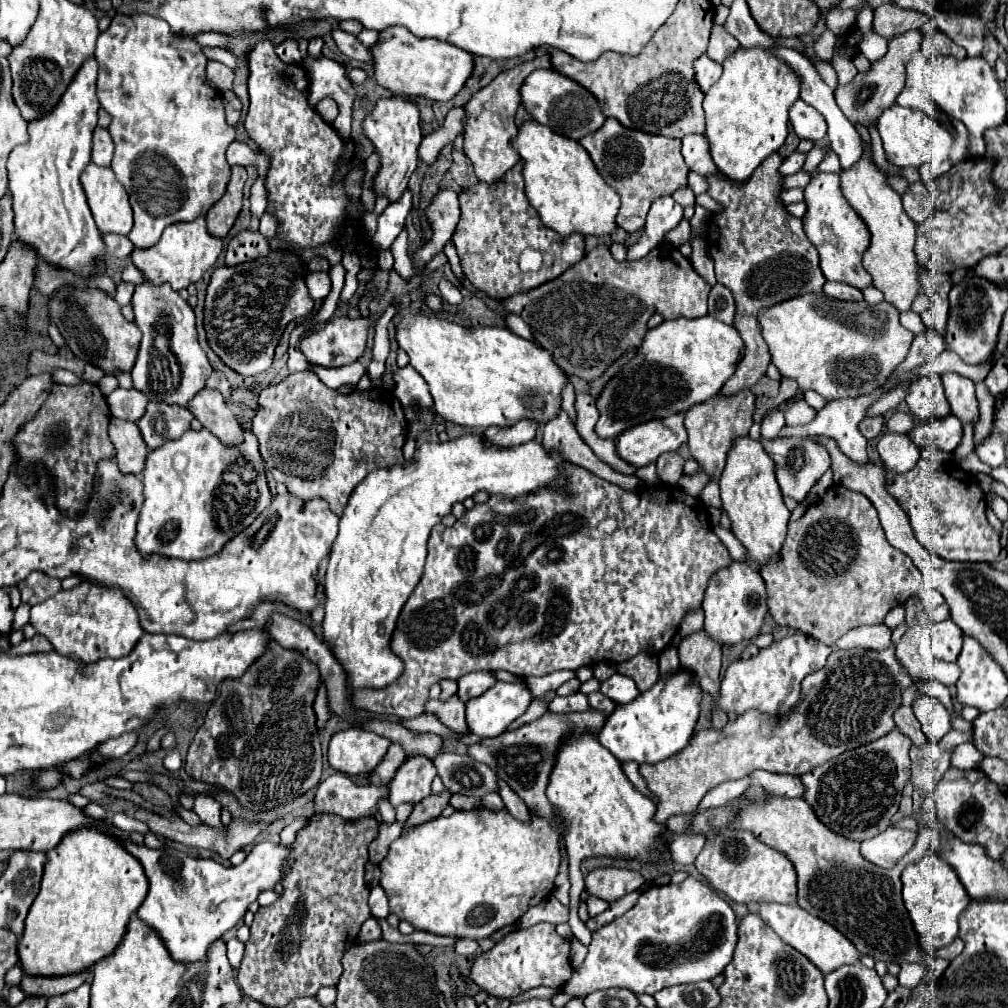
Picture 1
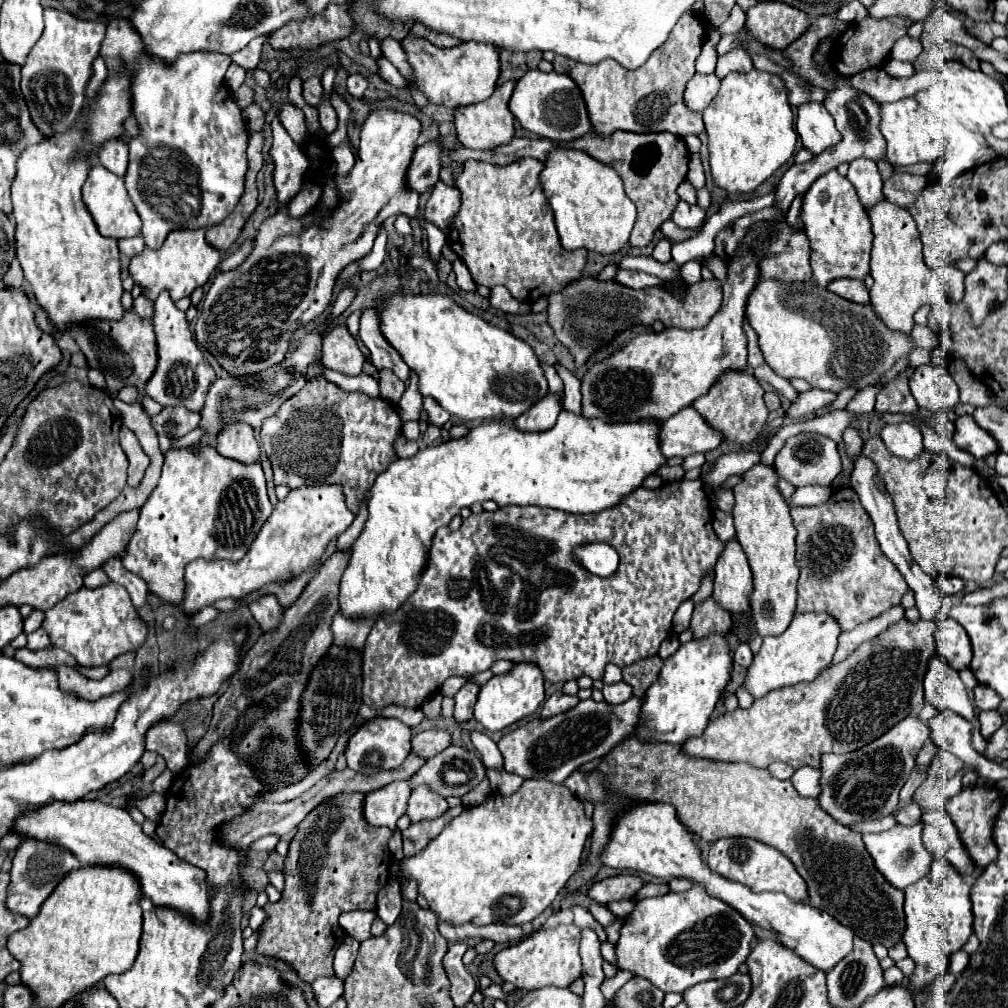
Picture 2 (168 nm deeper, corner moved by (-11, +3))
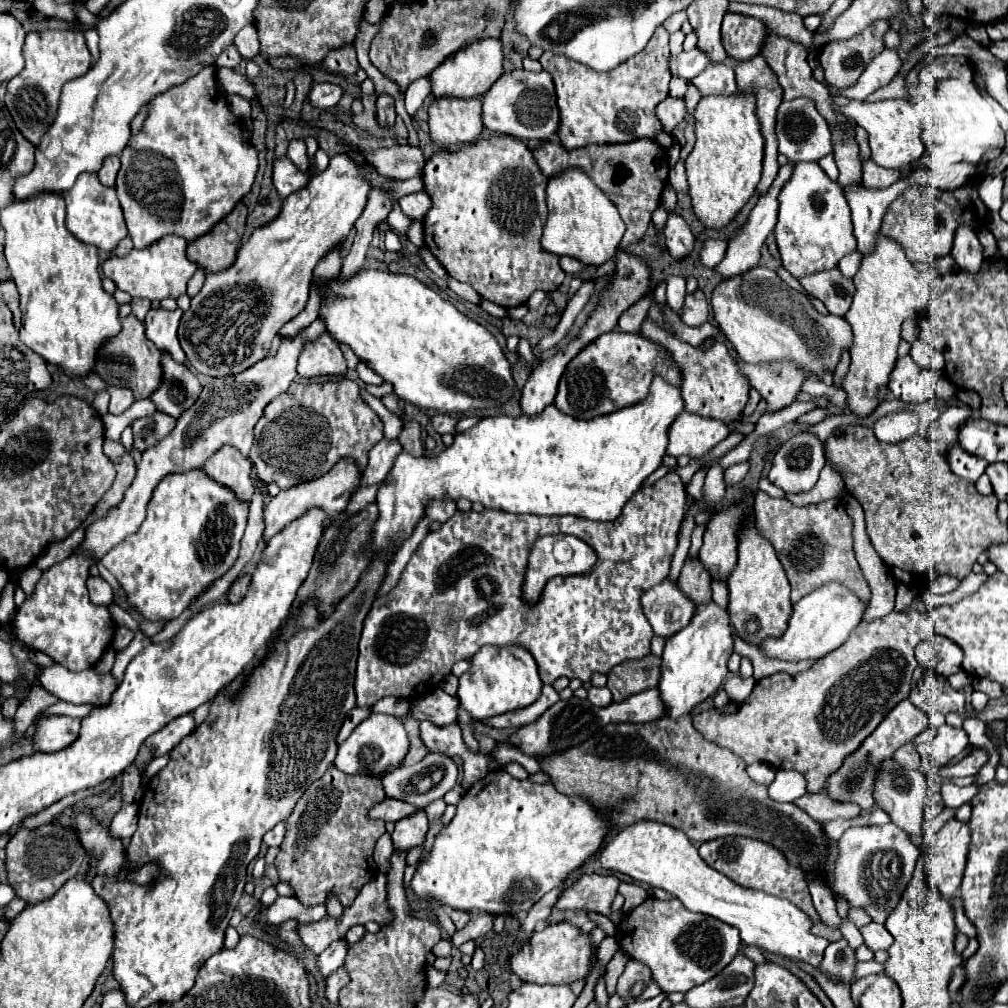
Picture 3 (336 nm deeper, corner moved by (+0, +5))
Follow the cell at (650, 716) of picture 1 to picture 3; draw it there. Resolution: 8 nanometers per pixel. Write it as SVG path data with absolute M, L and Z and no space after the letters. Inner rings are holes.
M716 602L700 604L688 626L666 640L662 654L662 678L658 690L662 690L664 704L668 706L668 716L678 718L688 714L696 704L704 702L708 696L716 694L722 680L728 674L726 662L734 652L734 634L728 620L728 610L720 608Z

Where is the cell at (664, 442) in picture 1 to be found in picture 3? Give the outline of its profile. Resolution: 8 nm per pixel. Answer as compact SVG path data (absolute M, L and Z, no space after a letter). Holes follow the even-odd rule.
M682 412L670 428L668 454L700 458L708 454L718 442L728 438L728 434L730 428L720 420Z

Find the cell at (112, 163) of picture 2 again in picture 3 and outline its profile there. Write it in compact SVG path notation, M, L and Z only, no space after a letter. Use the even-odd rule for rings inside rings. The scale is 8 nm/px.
M108 156L108 158L104 160L100 172L98 172L100 182L102 182L104 186L114 186L118 170L120 170L120 160L118 160L118 156Z

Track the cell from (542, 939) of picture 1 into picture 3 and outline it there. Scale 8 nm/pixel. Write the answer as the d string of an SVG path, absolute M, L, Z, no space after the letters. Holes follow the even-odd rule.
M570 922L548 924L536 930L516 954L510 956L510 968L522 982L534 984L572 984L574 980L586 978L590 972L590 958L594 954L594 942L590 934L584 934L578 926Z

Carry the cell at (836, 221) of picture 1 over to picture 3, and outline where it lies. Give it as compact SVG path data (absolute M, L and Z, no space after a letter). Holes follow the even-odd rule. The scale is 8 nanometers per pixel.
M796 162L792 176L778 194L778 222L774 226L774 238L782 256L782 266L796 278L814 274L820 270L836 268L836 262L856 250L856 238L852 238L850 208L838 182L832 182L818 164Z

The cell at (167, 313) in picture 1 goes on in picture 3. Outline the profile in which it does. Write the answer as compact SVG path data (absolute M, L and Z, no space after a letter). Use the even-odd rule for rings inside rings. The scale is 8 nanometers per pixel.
M168 354L162 356L162 366L164 366L164 382L150 398L154 400L160 412L178 418L184 410L192 406L192 402L196 402L202 386L198 378L184 364L174 362Z

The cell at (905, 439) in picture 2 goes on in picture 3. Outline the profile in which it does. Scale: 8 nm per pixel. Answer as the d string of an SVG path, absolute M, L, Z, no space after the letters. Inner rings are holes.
M898 410L882 416L874 424L874 434L880 442L900 442L918 430L918 414L914 410Z

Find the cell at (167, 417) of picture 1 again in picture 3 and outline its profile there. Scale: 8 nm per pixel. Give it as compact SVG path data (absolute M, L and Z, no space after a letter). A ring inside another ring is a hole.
M154 412L152 416L134 420L132 422L132 434L134 434L132 448L136 452L144 452L146 448L154 446L164 436L168 436L172 432L174 424L176 424L176 418L172 418L164 412Z

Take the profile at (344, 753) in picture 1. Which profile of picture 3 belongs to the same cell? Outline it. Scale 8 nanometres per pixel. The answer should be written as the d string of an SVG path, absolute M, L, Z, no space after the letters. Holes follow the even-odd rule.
M370 714L362 724L354 728L354 732L338 746L338 756L334 766L344 774L370 774L370 776L384 776L400 766L404 756L408 754L410 740L404 728L404 722L396 716L388 714Z

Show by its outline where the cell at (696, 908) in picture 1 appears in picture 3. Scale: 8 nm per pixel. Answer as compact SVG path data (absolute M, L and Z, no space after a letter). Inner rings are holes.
M648 898L634 908L616 928L616 942L628 956L650 966L654 980L662 992L688 992L714 978L738 954L740 936L728 924L696 914L680 906L680 902L660 902Z

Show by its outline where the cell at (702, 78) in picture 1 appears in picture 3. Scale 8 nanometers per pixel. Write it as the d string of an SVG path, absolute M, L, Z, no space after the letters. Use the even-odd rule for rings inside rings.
M664 98L664 102L660 102L656 106L656 118L662 124L662 132L672 134L674 128L686 118L686 106L684 100L676 100L676 98Z

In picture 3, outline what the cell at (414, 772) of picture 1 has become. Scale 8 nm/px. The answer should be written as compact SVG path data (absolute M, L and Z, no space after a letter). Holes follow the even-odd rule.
M414 814L412 818L404 818L404 820L396 822L396 828L392 832L392 846L396 852L408 854L412 848L416 848L424 842L426 832L428 832L426 814Z

